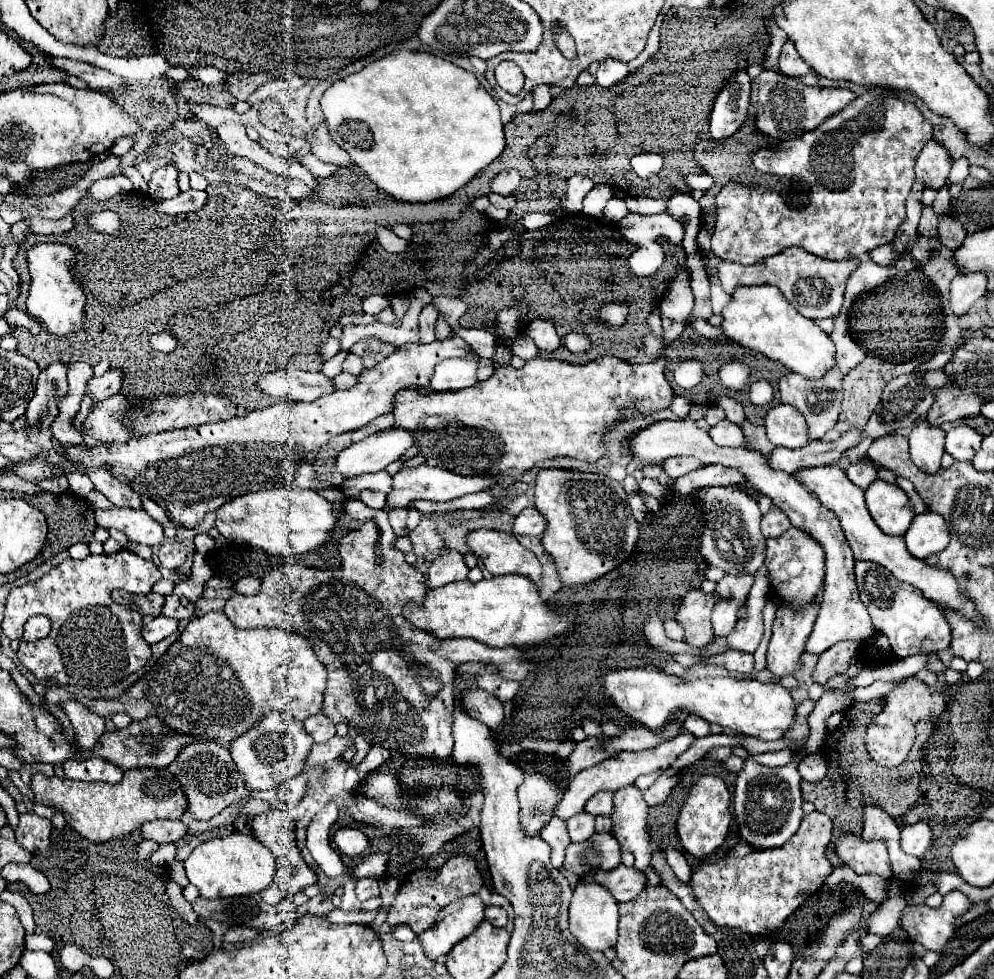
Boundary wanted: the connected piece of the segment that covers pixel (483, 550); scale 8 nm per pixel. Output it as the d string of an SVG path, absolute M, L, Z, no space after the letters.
M480 528L468 532L466 544L478 558L482 558L486 570L492 576L526 574L540 588L542 566L538 558L528 548L524 548L512 534Z

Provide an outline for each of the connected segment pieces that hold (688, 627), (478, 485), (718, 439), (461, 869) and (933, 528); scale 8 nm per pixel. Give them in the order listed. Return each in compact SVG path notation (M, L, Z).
M688 592L676 614L676 620L686 630L686 642L690 646L704 646L712 640L710 610L716 604L716 594Z
M418 466L418 468L402 468L392 478L394 490L387 496L383 511L388 513L393 508L406 508L412 500L432 500L432 502L448 502L454 498L460 498L470 492L480 492L490 486L494 486L492 478L480 478L480 476L460 476L444 468L432 468L432 466Z
M722 420L710 428L710 436L718 446L744 446L746 436L742 428L730 420Z
M466 855L454 856L450 858L444 866L436 868L436 870L428 870L428 868L418 868L414 870L408 880L404 882L404 886L400 888L396 900L394 900L394 908L388 912L388 924L394 928L396 924L410 924L412 930L416 934L422 934L424 930L428 930L432 926L432 922L436 920L436 914L442 906L446 906L452 900L458 900L460 896L474 892L482 886L482 876L477 868L476 860Z
M924 512L914 516L908 532L904 534L906 548L912 556L924 560L936 552L942 552L950 542L946 520L936 512Z

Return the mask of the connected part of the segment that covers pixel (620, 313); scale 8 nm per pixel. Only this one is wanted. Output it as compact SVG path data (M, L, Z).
M606 304L600 310L600 320L604 320L610 326L624 324L626 316L628 316L628 306L626 304Z

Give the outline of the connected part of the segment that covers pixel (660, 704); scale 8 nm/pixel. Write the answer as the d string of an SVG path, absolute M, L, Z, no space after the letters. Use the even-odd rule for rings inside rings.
M628 668L628 670L616 670L616 672L608 674L604 684L606 684L604 690L610 696L610 700L618 708L622 708L628 716L632 716L634 720L638 720L640 724L644 724L650 730L660 730L666 724L666 720L670 718L670 714L680 710L680 708L686 708L692 714L700 714L706 722L720 724L722 728L730 730L734 734L754 736L760 740L784 738L788 728L796 720L796 706L794 706L794 698L790 694L790 688L784 688L776 680L762 684L758 680L732 678L732 676L724 676L724 678L676 678L676 676L668 676L668 674L658 672L658 670L650 670L650 668Z

